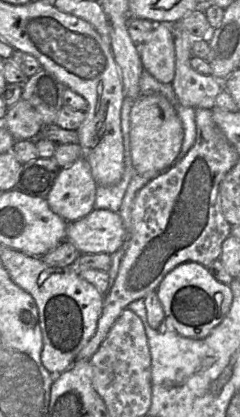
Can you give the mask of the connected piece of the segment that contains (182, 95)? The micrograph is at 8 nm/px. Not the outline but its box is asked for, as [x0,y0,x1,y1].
[170,23,223,109]

